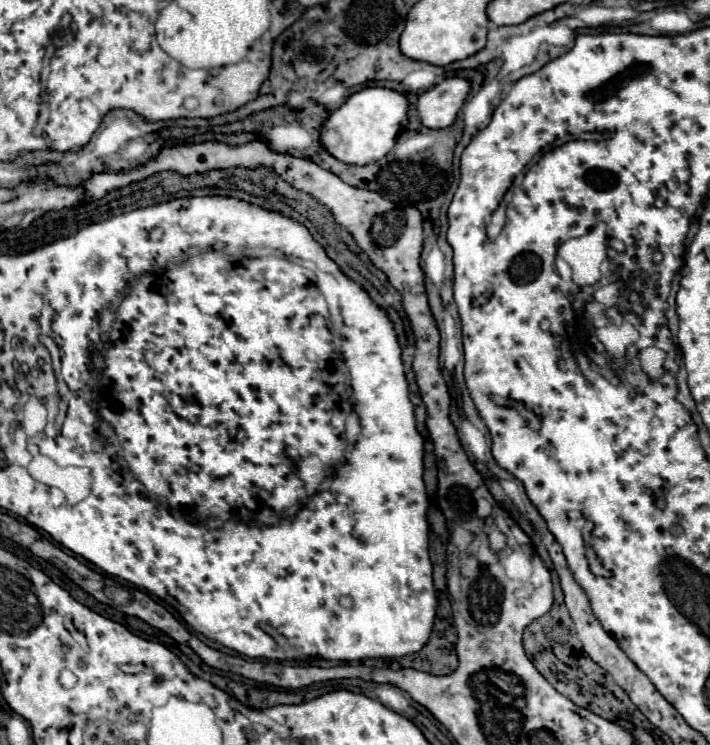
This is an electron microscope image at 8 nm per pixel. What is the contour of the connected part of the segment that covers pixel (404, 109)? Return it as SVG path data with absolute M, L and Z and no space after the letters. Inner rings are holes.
M370 86L354 92L336 112L328 116L320 130L322 146L346 164L372 164L384 158L396 144L400 130L408 124L408 98L402 92Z

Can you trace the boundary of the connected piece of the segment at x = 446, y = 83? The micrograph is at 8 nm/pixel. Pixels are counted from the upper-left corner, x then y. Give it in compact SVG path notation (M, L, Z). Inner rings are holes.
M446 78L418 98L418 116L426 128L448 128L470 94L466 78Z

